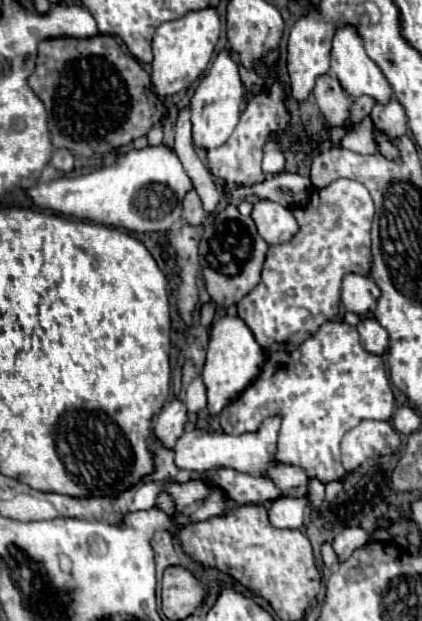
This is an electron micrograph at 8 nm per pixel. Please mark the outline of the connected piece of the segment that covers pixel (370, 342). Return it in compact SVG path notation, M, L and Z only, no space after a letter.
M362 317L356 329L360 333L360 343L366 351L382 355L388 349L388 333L378 325L376 319Z

